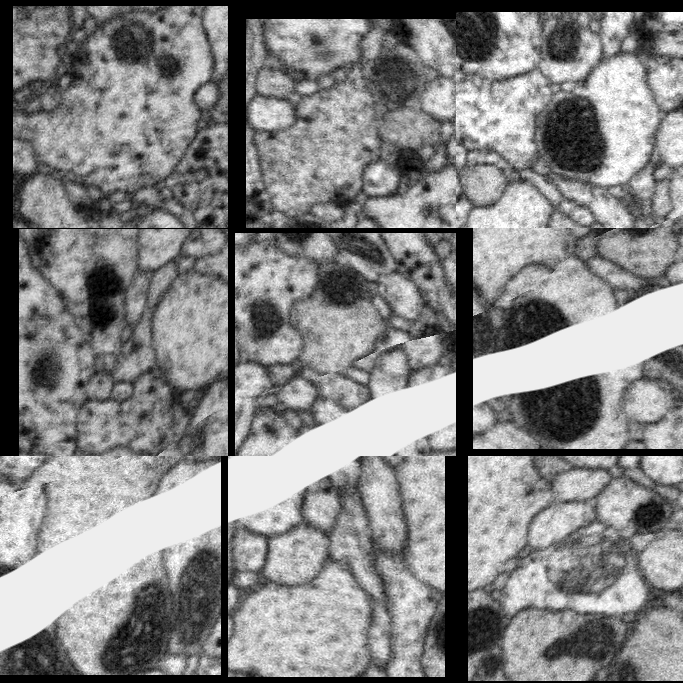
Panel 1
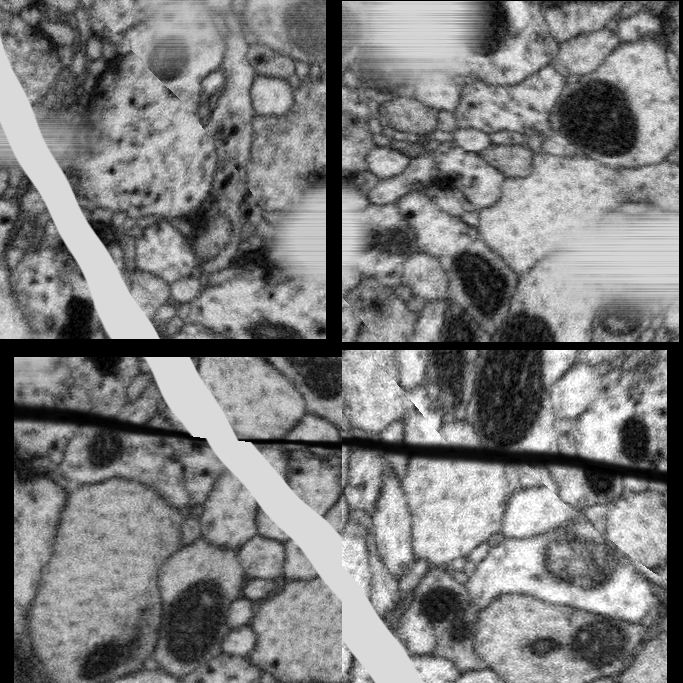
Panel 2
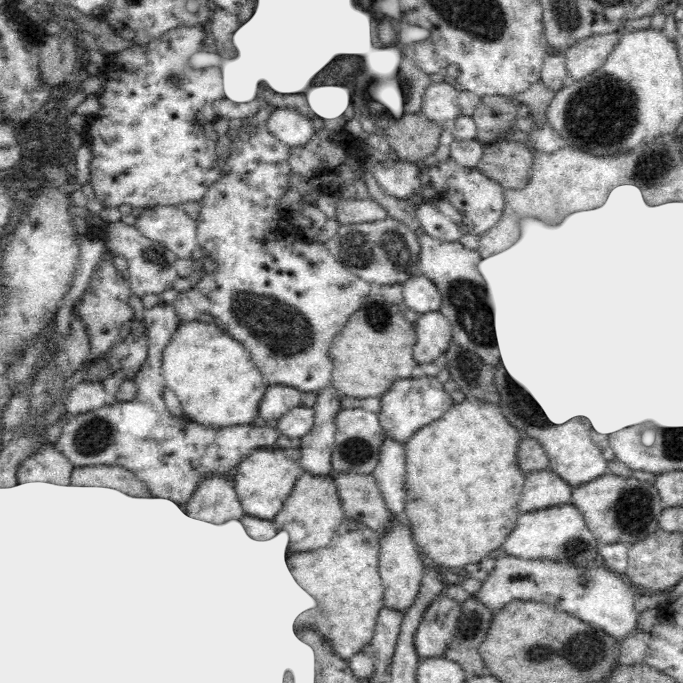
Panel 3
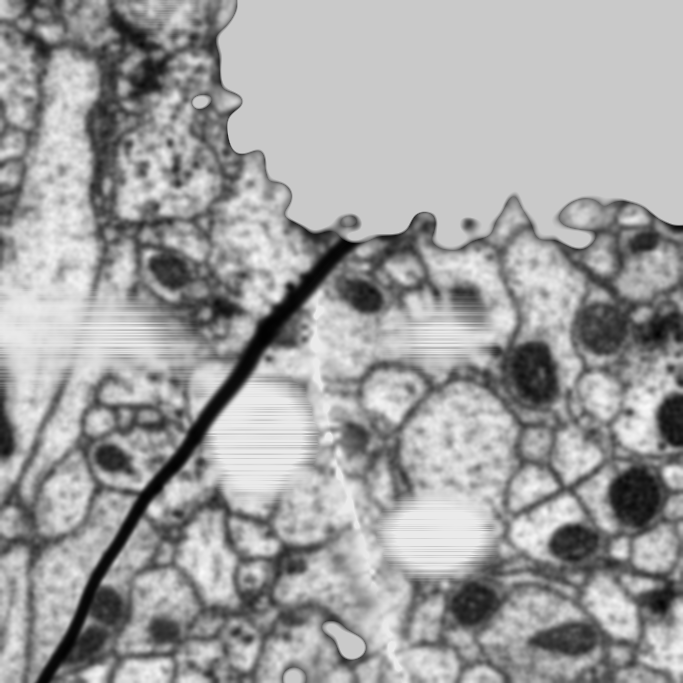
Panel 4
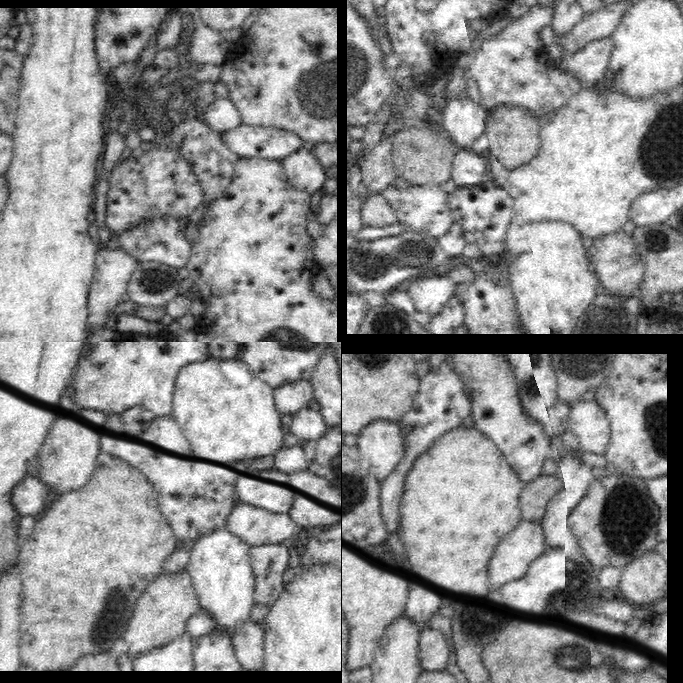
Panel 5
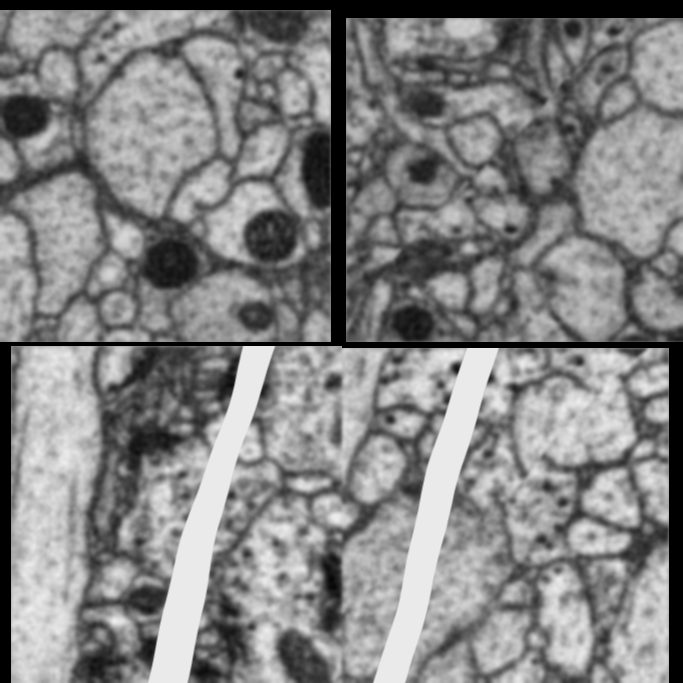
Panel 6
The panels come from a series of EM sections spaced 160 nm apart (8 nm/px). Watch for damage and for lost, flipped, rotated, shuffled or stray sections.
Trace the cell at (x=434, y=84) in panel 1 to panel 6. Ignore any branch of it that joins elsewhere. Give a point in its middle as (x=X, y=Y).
(x=477, y=140)

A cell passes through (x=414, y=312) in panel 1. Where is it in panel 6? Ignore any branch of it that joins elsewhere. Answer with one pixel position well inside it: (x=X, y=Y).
(x=451, y=288)

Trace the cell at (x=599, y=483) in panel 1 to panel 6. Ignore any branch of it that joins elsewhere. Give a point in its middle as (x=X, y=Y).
(x=208, y=186)

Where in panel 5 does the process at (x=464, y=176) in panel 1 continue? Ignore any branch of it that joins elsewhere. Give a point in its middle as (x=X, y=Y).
(x=512, y=134)

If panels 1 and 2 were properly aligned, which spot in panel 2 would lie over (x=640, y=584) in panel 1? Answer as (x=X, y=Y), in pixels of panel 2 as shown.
(x=636, y=583)

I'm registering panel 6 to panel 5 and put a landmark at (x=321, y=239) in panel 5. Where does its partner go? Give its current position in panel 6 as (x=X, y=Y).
(x=341, y=570)

